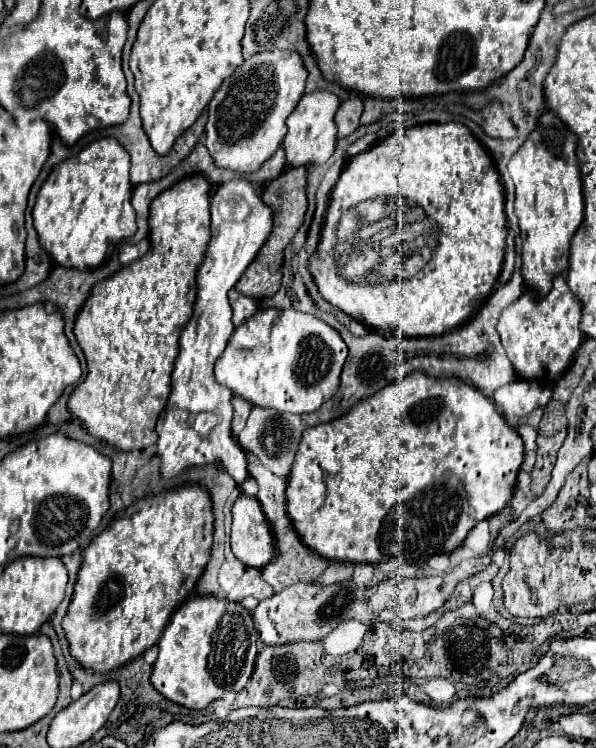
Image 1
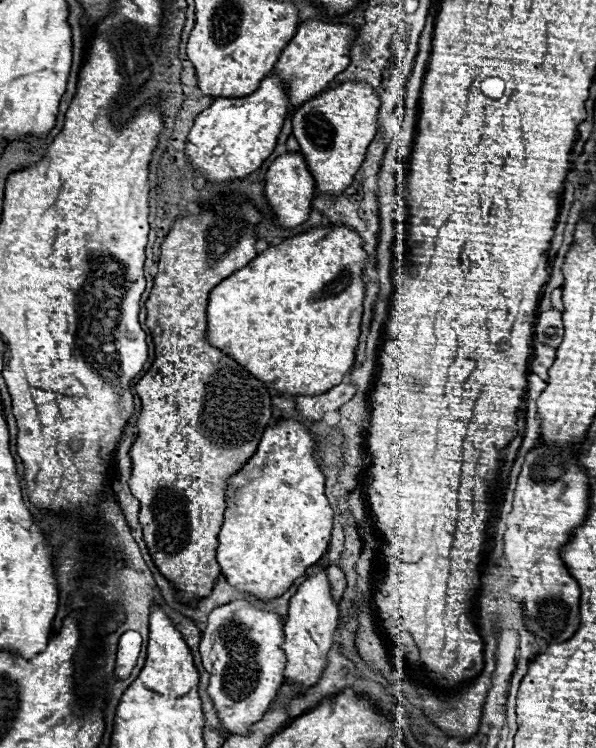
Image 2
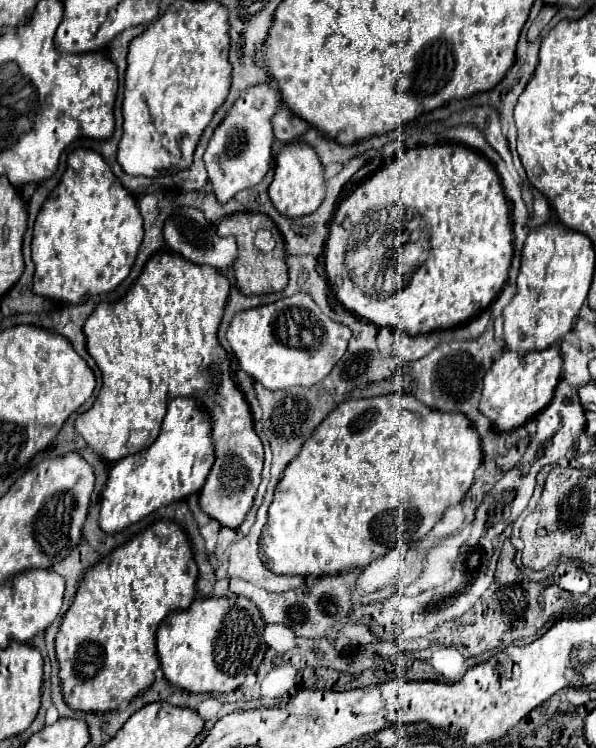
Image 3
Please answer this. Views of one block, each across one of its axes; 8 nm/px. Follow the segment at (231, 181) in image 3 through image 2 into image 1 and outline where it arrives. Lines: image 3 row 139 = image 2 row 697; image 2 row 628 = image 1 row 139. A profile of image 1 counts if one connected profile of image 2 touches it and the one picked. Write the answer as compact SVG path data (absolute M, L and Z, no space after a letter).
M266 50L244 60L216 90L208 104L204 144L218 168L242 174L256 172L280 148L286 136L286 118L304 94L308 72L300 54L292 50Z

